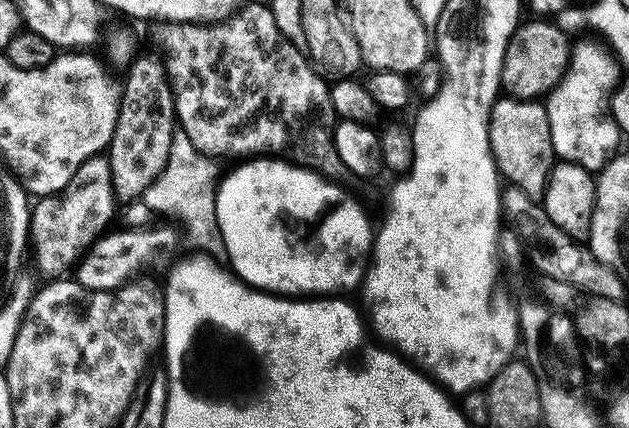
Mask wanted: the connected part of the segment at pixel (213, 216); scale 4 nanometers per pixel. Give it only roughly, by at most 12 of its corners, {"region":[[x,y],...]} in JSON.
{"region":[[174,129],[143,195],[197,242],[220,243],[218,163]]}

